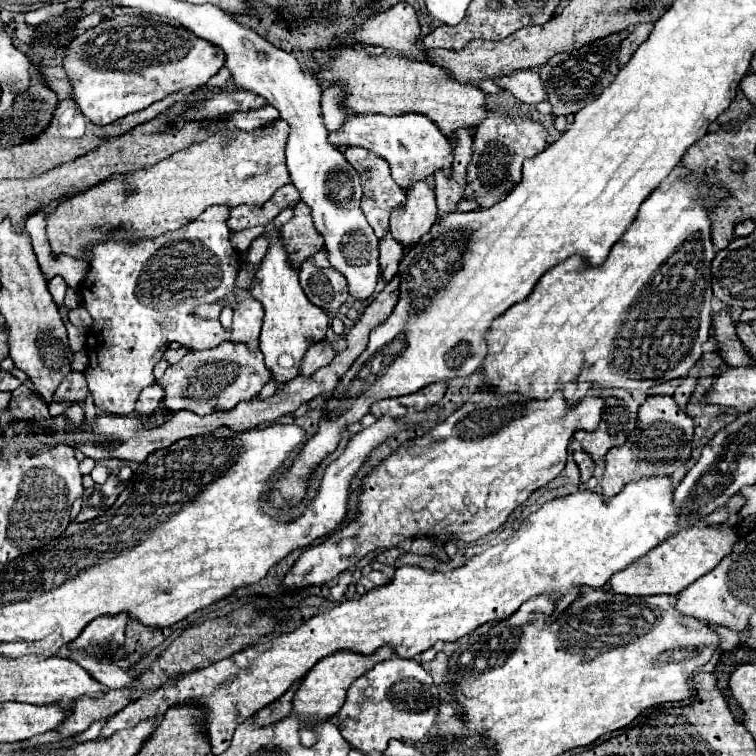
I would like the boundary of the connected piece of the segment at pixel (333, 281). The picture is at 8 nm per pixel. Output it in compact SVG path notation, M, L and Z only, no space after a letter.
M321 250L315 256L311 256L303 266L301 266L301 288L305 292L305 296L317 304L321 310L325 312L337 312L345 302L347 302L347 280L345 276L341 276L327 260L327 252Z

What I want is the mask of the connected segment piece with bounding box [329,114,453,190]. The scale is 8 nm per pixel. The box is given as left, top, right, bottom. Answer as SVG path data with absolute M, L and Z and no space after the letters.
M353 114L339 132L329 134L335 146L363 146L377 156L385 158L391 166L393 180L403 188L411 188L417 180L427 180L435 172L451 174L453 148L449 140L439 132L439 128L423 114L399 114L399 116L379 116L379 114Z

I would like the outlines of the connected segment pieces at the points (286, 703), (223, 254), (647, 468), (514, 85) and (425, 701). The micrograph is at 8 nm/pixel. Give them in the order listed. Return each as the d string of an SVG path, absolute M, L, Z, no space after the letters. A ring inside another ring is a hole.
M295 682L293 688L289 688L279 700L265 706L261 710L261 714L257 714L257 724L259 726L269 726L269 724L275 724L275 722L283 720L283 716L289 716L291 714L291 700L293 700L293 694L295 694L297 686L299 686L299 682Z
M211 206L205 210L197 220L189 222L185 228L155 236L155 238L143 238L137 240L137 244L129 244L131 240L109 240L95 244L93 258L89 262L89 272L81 286L81 298L83 306L93 318L93 330L89 330L91 336L91 350L89 350L89 366L85 368L87 388L93 396L93 402L97 408L127 416L135 412L135 402L143 388L151 386L155 382L153 378L153 366L163 358L163 352L171 342L179 342L181 346L187 346L189 350L209 350L217 344L229 340L229 342L243 342L251 350L259 348L259 332L263 324L263 308L259 300L253 300L247 290L237 290L235 280L239 272L239 252L229 242L229 208L227 206ZM229 294L235 294L237 304L233 308L233 324L229 328L223 328L219 320L201 320L195 316L195 308L199 304L213 304L213 302L225 302Z
M647 396L639 408L637 428L631 444L621 444L605 454L605 472L601 480L601 494L605 500L613 498L625 484L641 480L641 476L673 476L683 462L691 458L693 420L677 406L671 396Z
M515 70L505 76L493 78L501 90L509 90L519 102L537 106L539 102L547 100L543 90L543 82L535 70Z
M391 658L379 662L373 670L361 676L347 692L347 700L339 710L339 730L343 738L361 752L385 752L389 740L399 740L409 746L433 746L437 734L437 706L439 694L431 680L415 660Z

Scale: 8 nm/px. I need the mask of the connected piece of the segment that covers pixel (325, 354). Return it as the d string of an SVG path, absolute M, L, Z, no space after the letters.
M319 342L319 344L313 344L303 362L301 362L301 376L311 376L315 374L319 368L327 366L331 360L335 358L335 350L331 348L329 342Z

